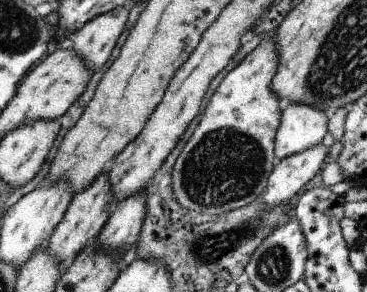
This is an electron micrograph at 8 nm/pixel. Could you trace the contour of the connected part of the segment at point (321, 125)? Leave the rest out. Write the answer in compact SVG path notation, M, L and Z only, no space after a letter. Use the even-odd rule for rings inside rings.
M290 102L280 114L280 122L274 135L275 161L320 144L327 132L327 119L326 114L318 108Z

